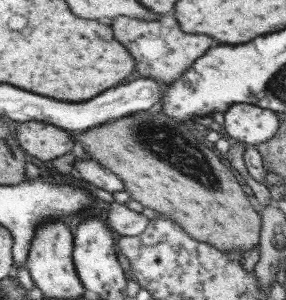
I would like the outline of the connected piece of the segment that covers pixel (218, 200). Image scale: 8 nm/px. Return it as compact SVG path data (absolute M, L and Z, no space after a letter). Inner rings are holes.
M150 109L119 118L111 124L71 133L93 159L114 170L126 182L126 191L135 200L180 222L195 239L225 252L245 252L262 246L264 216L255 210L249 196L245 196L241 182L233 170L223 164L221 156L195 138L191 122L181 122L159 109Z

